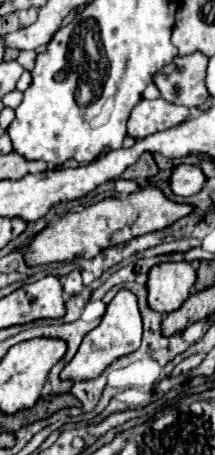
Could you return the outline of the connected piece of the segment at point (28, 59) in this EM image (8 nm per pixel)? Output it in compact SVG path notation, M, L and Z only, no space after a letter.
M34 50L21 51L18 57L18 63L28 71L32 71L35 66L37 53Z

